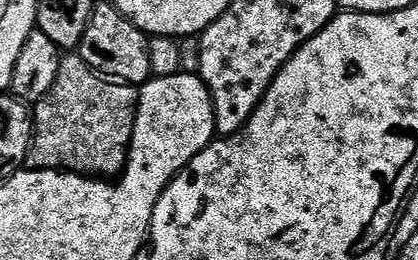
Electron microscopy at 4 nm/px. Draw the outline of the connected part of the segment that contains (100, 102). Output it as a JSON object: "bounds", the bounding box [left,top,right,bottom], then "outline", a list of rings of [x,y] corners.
{"bounds":[26,53,139,177],"outline":[[[77,53],[64,54],[59,61],[53,89],[49,89],[40,103],[34,104],[31,151],[27,155],[26,166],[36,171],[76,171],[84,177],[122,176],[139,112],[139,92],[138,86],[100,75]]]}

